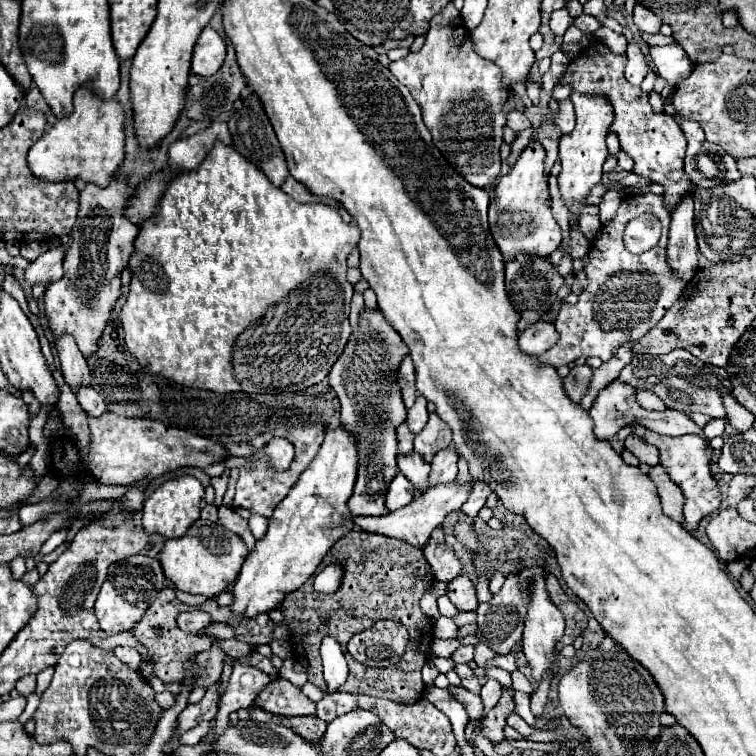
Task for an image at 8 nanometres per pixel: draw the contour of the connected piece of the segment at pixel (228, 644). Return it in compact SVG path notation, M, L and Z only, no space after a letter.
M227 639L227 641L219 641L219 647L223 647L223 653L233 657L233 659L241 659L247 657L251 653L251 647L237 641L237 639Z

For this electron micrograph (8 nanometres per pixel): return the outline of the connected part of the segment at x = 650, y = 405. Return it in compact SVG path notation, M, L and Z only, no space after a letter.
M637 391L637 397L639 397L639 405L643 407L643 409L659 409L659 411L663 411L663 409L667 409L665 407L665 403L659 399L659 397L655 397L655 395L651 395L649 391Z

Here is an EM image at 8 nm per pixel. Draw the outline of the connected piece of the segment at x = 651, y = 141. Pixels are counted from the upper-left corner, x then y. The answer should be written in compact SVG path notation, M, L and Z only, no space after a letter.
M593 41L569 63L561 83L573 85L579 93L603 93L611 101L615 109L611 131L617 133L621 149L635 161L633 171L645 179L651 179L651 183L663 185L665 207L673 211L675 203L683 199L683 193L691 195L695 191L695 185L683 171L687 139L671 115L657 115L649 103L649 95L625 79L625 65L627 55L613 55L605 43Z

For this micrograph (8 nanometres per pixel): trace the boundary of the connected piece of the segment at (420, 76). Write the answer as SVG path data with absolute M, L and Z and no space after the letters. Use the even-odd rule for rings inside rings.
M449 3L441 13L431 19L425 45L419 53L407 55L403 61L391 63L389 71L419 103L423 121L433 135L437 149L445 151L445 159L475 187L489 187L501 171L499 147L503 143L503 127L507 113L515 109L515 95L503 87L503 75L495 63L475 55L467 27L459 19L459 11ZM455 71L455 79L451 73Z

